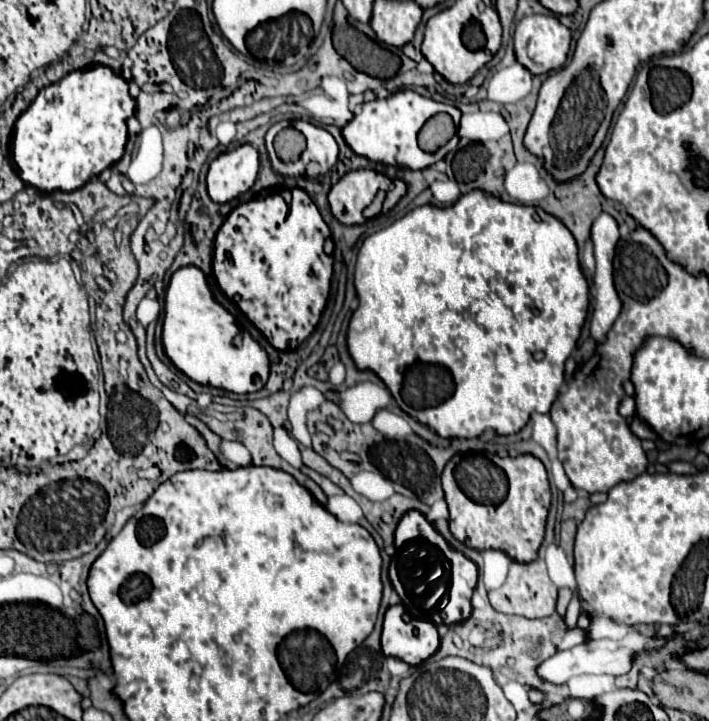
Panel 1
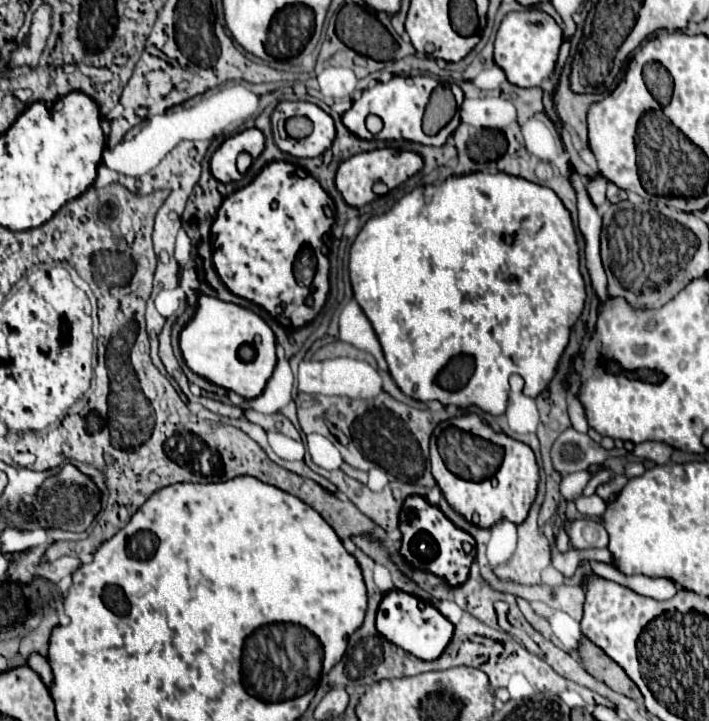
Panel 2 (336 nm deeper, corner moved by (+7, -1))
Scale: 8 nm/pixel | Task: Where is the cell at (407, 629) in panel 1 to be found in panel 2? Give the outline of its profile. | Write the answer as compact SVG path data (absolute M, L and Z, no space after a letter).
M390 590L378 608L378 616L376 616L376 628L380 634L384 634L392 644L400 646L402 650L414 654L416 658L422 660L436 660L444 648L448 646L454 626L452 622L440 614L440 610L432 604L426 604L424 608L418 606L418 598L402 592L402 590Z

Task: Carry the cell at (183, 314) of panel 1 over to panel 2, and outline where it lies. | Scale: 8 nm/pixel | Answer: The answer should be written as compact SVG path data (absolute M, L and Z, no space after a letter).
M212 296L198 298L194 318L180 332L180 350L192 372L248 400L264 392L276 366L276 338L272 328L256 312Z

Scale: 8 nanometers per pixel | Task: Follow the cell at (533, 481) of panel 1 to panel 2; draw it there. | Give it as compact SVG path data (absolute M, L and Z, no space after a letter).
M464 414L464 416L452 418L440 423L435 428L430 440L429 464L432 476L436 478L438 486L442 488L442 494L448 500L448 504L458 514L462 514L468 522L472 522L472 524L476 524L480 528L490 528L498 520L504 520L504 518L510 520L510 522L516 522L516 524L524 522L524 518L528 516L530 504L536 498L536 488L538 488L538 464L536 464L536 458L534 458L534 452L530 450L530 446L526 446L524 442L518 442L518 440L508 440L506 442L508 446L504 446L504 442L500 442L500 446L504 448L504 460L502 460L500 468L494 474L494 482L492 482L492 478L486 478L482 482L464 480L464 478L452 474L446 468L435 441L435 438L451 425L456 426L456 428L462 428L462 430L474 434L474 436L480 436L480 438L482 438L482 434L488 434L488 424L480 416L476 416L476 414Z

